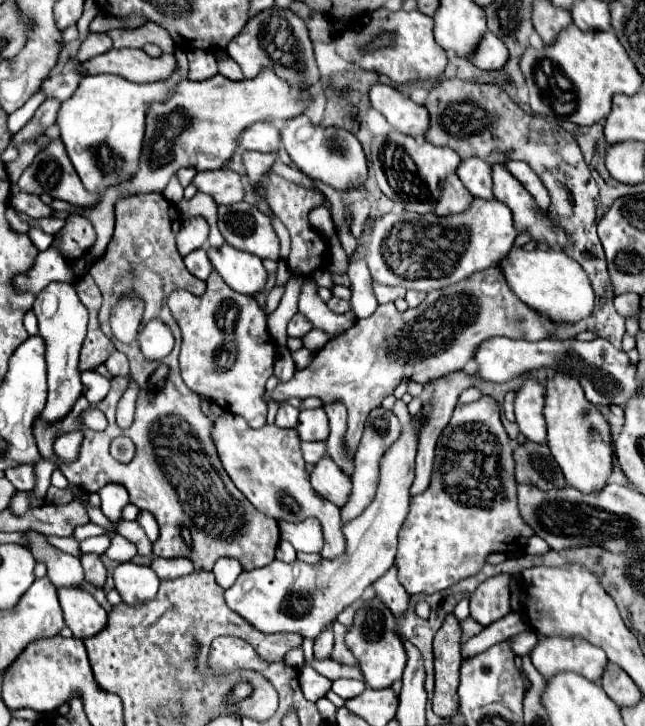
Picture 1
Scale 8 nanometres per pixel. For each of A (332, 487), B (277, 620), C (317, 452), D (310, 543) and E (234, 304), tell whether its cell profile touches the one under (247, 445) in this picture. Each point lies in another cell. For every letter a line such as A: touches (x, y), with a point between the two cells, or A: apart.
A: touches (319, 494)
B: touches (344, 547)
C: touches (301, 452)
D: touches (305, 520)
E: touches (244, 419)

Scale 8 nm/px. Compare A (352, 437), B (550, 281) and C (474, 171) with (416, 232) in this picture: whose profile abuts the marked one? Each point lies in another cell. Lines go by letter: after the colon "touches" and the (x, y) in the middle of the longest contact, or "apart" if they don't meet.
A: touches (461, 281)
B: touches (503, 256)
C: touches (484, 198)

